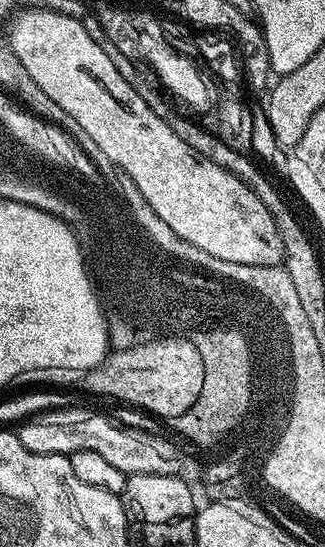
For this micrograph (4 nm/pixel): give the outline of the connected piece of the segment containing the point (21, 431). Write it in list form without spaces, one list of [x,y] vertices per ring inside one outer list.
[[[78,407],[56,408],[39,412],[17,425],[16,431],[20,442],[36,454],[60,454],[71,456],[80,450],[92,450],[101,454],[116,470],[130,476],[136,474],[168,474],[175,475],[178,469],[179,445],[158,432],[145,432],[135,428],[123,428],[121,424],[106,416],[89,416],[84,409]]]

